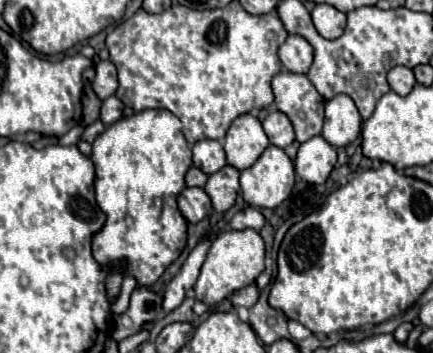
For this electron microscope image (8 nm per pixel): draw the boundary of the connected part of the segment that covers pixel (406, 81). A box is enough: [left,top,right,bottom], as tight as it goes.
[387,66,415,96]

